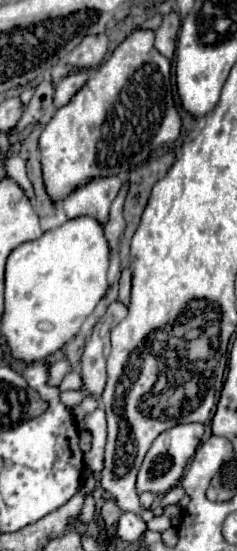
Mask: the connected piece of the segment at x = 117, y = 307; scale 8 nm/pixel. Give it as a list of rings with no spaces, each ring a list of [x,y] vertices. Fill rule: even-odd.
[[[114,302],[108,306],[106,314],[94,326],[92,336],[86,342],[86,348],[82,352],[82,372],[80,372],[82,388],[60,394],[66,408],[72,410],[86,396],[100,400],[106,384],[106,358],[110,354],[110,330],[126,316],[126,312],[128,310],[122,302]]]

